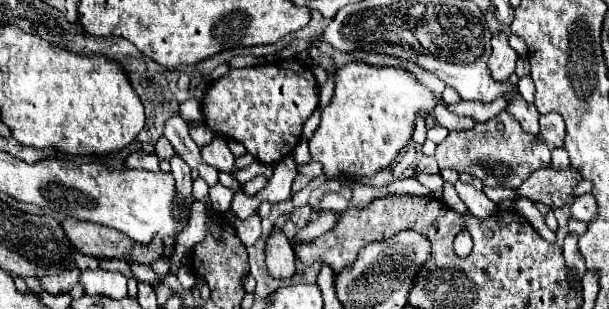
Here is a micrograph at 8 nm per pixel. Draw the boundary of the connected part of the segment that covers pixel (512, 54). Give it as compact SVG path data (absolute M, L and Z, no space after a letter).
M496 33L492 37L492 55L488 59L490 73L496 81L506 81L516 67L516 51L508 45L508 37L504 33Z

